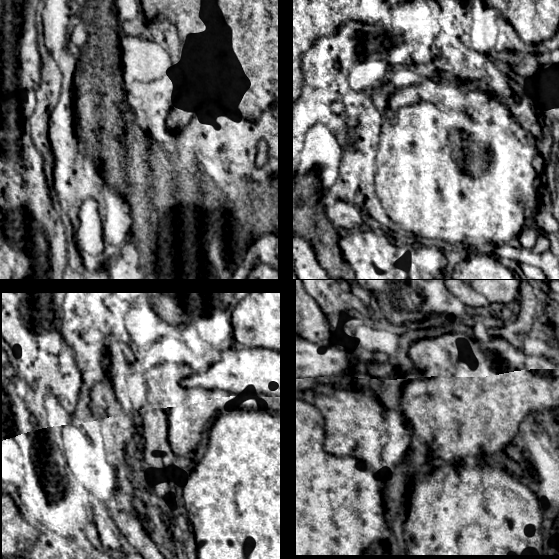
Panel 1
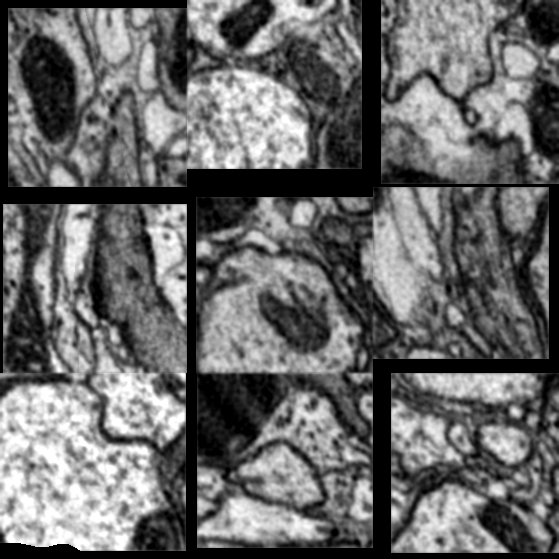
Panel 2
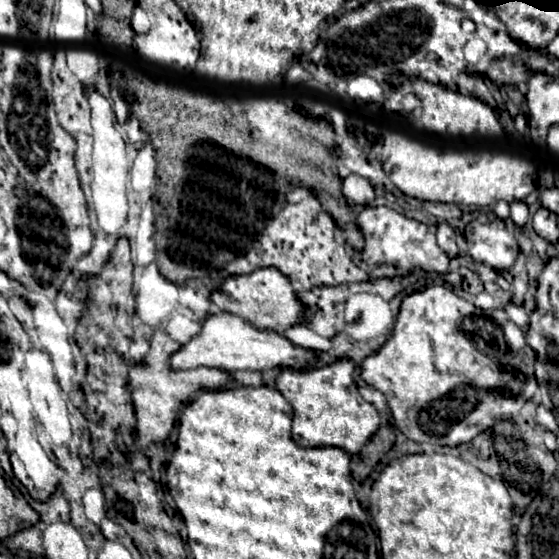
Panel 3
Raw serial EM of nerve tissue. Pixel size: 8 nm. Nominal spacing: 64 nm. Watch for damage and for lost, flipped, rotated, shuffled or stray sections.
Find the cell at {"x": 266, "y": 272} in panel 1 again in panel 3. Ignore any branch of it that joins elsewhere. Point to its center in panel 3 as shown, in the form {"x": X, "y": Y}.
{"x": 267, "y": 297}

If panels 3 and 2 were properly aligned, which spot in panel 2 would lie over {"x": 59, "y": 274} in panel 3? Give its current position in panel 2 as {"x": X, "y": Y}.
{"x": 64, "y": 118}

